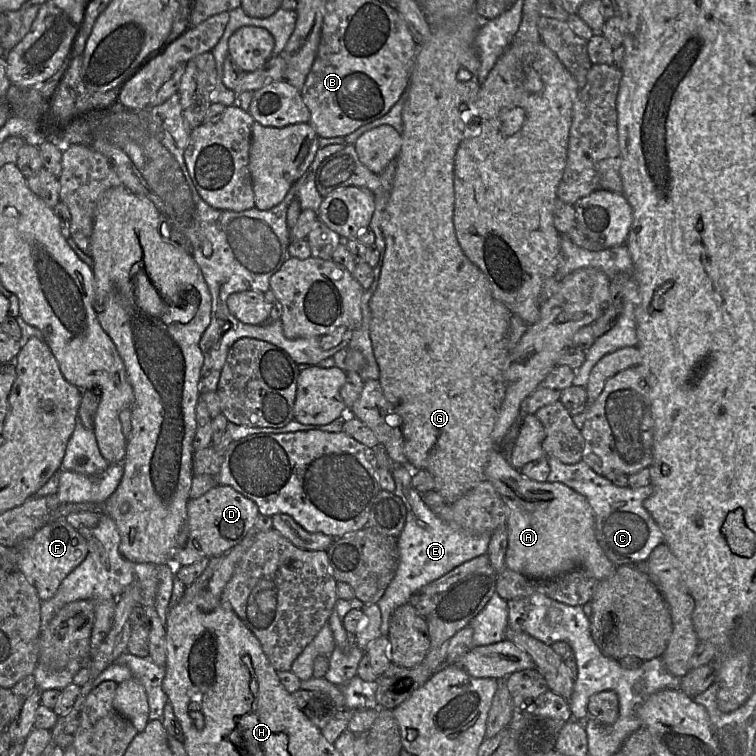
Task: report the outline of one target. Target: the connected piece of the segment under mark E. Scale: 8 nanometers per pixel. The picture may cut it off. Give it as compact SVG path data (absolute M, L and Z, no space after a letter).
M394 465L391 469L395 482L394 493L404 502L407 516L404 528L397 538L399 560L394 577L377 602L382 619L380 633L383 636L388 636L390 617L399 606L408 603L422 587L457 566L487 554L492 535L491 533L470 534L439 518L423 501L422 494L412 487L412 472L413 469L409 465Z

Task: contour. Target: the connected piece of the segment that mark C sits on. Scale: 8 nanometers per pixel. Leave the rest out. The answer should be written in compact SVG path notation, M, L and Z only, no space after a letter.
M547 457L547 460L550 468L547 481L563 483L588 500L595 517L596 539L607 558L617 567L646 564L653 550L664 542L662 531L643 506L653 493L653 486L618 487L607 477L597 474L583 460L575 464L565 464L554 457Z

